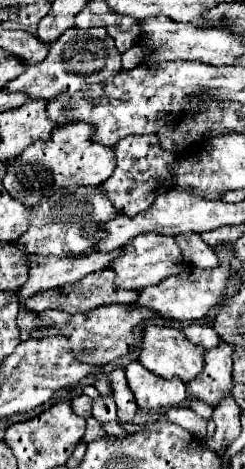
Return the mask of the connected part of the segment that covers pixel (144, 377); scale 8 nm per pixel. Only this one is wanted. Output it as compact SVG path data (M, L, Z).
M138 361L126 367L126 379L138 407L144 411L160 411L168 407L178 407L188 397L186 385L178 377L162 379L158 375L152 375Z

